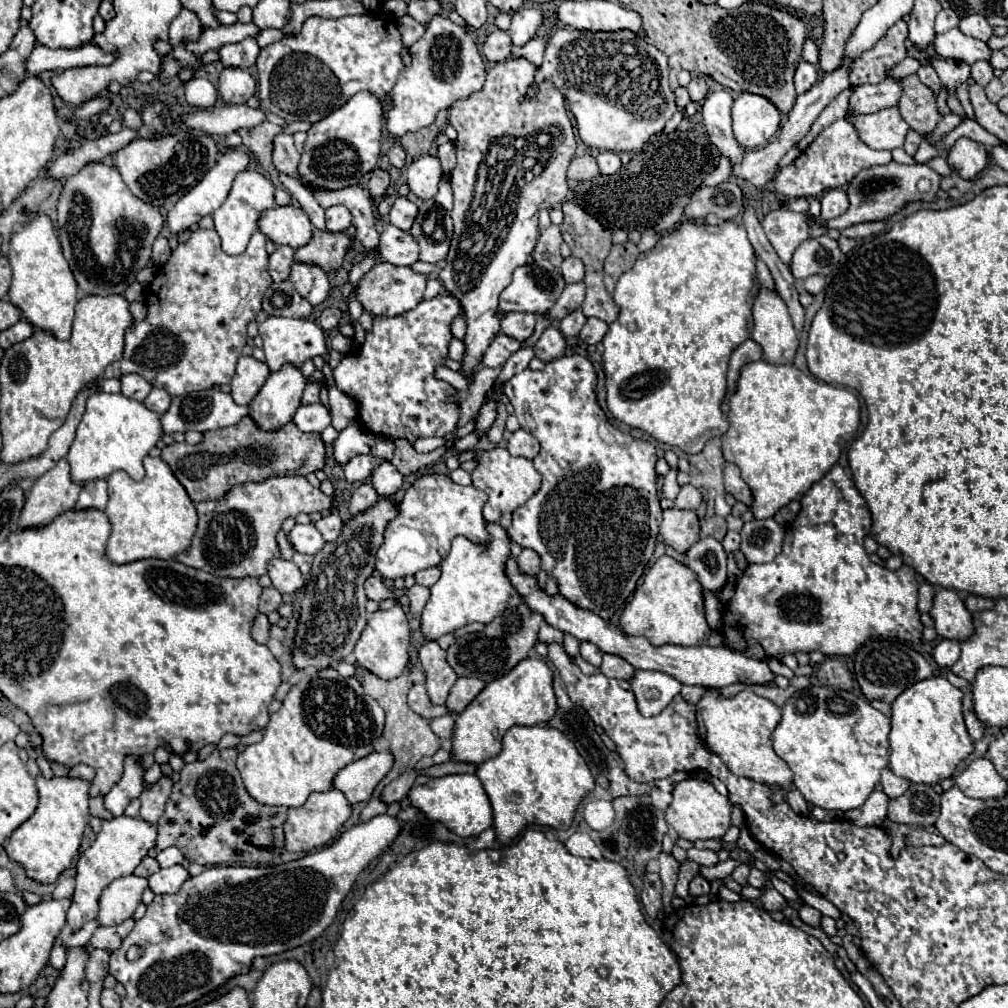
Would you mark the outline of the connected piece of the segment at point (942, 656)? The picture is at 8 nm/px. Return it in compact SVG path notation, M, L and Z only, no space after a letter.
M943 639L935 651L933 651L933 659L937 661L937 665L941 667L951 667L957 659L959 659L959 641L951 641L951 639Z

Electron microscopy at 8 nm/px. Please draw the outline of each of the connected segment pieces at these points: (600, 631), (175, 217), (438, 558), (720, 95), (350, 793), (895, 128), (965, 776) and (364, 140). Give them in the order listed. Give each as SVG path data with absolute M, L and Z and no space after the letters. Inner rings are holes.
M513 557L507 561L505 565L505 573L511 581L511 585L517 589L517 593L521 593L521 597L525 597L527 605L541 613L545 617L545 621L563 631L563 633L571 633L575 635L579 641L591 641L595 643L603 653L611 653L617 657L623 657L627 663L631 663L635 669L645 669L645 671L661 671L667 673L671 677L675 677L679 683L683 685L701 685L705 689L723 689L727 685L733 683L773 683L773 673L767 667L765 661L753 659L753 657L745 657L743 653L731 651L727 647L709 647L709 645L697 645L697 647L681 647L681 645L661 645L661 647L653 647L645 637L631 637L627 633L623 633L617 625L603 621L599 615L579 609L577 605L569 603L565 597L555 595L549 597L545 591L541 591L537 587L537 579L531 575L521 575L517 563L513 561Z
M227 149L225 153L219 155L219 161L215 163L215 167L211 171L205 173L203 181L199 181L199 185L195 185L187 195L183 195L175 207L169 211L167 215L167 225L173 233L181 233L181 231L187 231L193 223L199 221L199 217L205 217L205 215L211 215L225 199L227 199L227 193L231 189L231 183L235 179L235 175L243 169L247 169L249 165L249 155L243 153L241 149Z
M423 475L417 479L401 499L401 513L385 529L385 541L377 551L375 569L385 579L397 579L415 575L421 569L439 565L457 535L463 535L475 543L487 543L489 533L485 531L485 519L481 509L487 495L475 487L461 487L445 475Z
M715 89L709 93L703 101L701 115L705 129L711 137L711 143L731 159L731 163L741 161L743 147L735 141L733 129L731 129L731 105L733 97L731 93L725 93L725 89ZM717 91L717 93L715 93Z
M373 751L371 755L357 759L357 761L349 763L347 767L343 767L335 775L333 785L335 785L335 789L345 793L345 797L351 805L355 805L361 801L369 801L373 789L389 771L391 771L391 753Z
M897 107L881 109L871 115L853 117L851 123L855 125L859 139L871 149L897 149L903 147L905 135L909 125L899 115Z
M973 759L967 769L955 777L955 785L973 799L1003 797L1007 793L1005 779L999 777L989 759Z
M367 91L355 93L341 109L333 111L307 133L305 153L301 155L299 173L303 183L311 183L323 189L341 189L357 185L379 161L381 155L381 129L383 129L383 105L379 97Z

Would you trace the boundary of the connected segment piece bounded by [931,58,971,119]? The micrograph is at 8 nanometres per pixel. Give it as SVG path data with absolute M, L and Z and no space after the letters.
M934 58L931 60L931 66L937 71L943 87L947 87L949 91L949 99L947 99L947 105L951 109L951 113L959 115L961 119L967 119L961 103L955 99L955 87L959 83L965 83L969 79L969 73L971 73L971 67L963 61L956 61L951 59Z

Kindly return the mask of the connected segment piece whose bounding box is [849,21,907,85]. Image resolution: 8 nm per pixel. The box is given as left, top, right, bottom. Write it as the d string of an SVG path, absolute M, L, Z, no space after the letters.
M897 21L873 49L861 53L851 63L849 81L851 85L861 83L879 83L887 77L887 71L905 59L905 39L907 39L907 23Z

